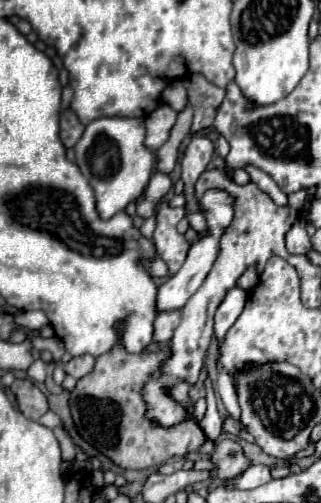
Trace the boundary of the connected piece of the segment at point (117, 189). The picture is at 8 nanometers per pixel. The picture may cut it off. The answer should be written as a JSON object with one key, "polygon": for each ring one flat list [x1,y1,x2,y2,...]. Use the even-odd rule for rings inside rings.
{"polygon":[[98,117,90,121,76,143,76,165,90,181,96,195,96,209,102,219,110,219,130,201,138,199,154,167,154,151,144,145,146,125,136,117]]}

